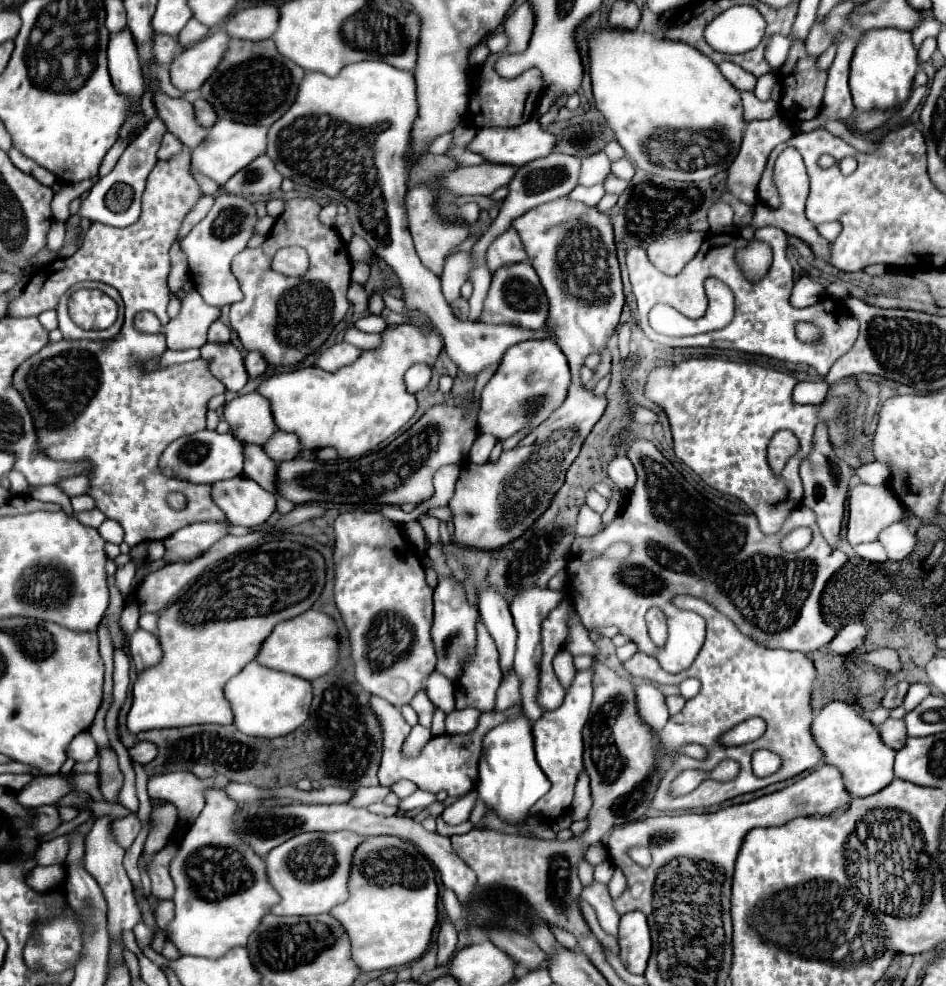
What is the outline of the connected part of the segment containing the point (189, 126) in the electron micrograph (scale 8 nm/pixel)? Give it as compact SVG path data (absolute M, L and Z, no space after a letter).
M154 91L154 101L158 107L158 115L166 123L168 131L174 133L184 145L188 145L190 149L196 149L206 139L208 129L198 125L192 103L172 99L160 91Z

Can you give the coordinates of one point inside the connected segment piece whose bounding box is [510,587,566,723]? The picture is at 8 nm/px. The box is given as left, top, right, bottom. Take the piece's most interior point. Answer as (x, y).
(529, 608)

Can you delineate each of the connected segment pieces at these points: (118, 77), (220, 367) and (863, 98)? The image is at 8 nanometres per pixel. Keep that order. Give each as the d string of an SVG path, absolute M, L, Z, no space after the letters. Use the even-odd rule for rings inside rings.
M124 29L122 33L114 33L110 35L110 43L108 43L108 71L112 77L114 87L130 97L140 99L144 93L144 79L142 79L142 65L138 61L138 51L134 49L134 39L130 37L130 29Z
M206 343L204 347L200 347L200 351L202 351L202 359L208 361L212 375L220 379L230 393L238 393L246 385L248 375L246 375L244 359L232 343L226 345Z
M872 29L866 31L856 45L850 63L850 91L856 111L892 109L902 105L912 93L912 79L918 69L912 35L900 29Z

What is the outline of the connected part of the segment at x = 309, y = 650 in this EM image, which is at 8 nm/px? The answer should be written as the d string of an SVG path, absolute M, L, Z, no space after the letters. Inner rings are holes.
M310 609L294 619L278 623L274 627L274 631L270 633L270 637L262 643L262 649L256 657L256 661L270 669L292 673L292 675L298 675L308 681L324 677L328 671L332 671L336 667L338 657L340 657L336 633L338 633L338 625L330 615Z

